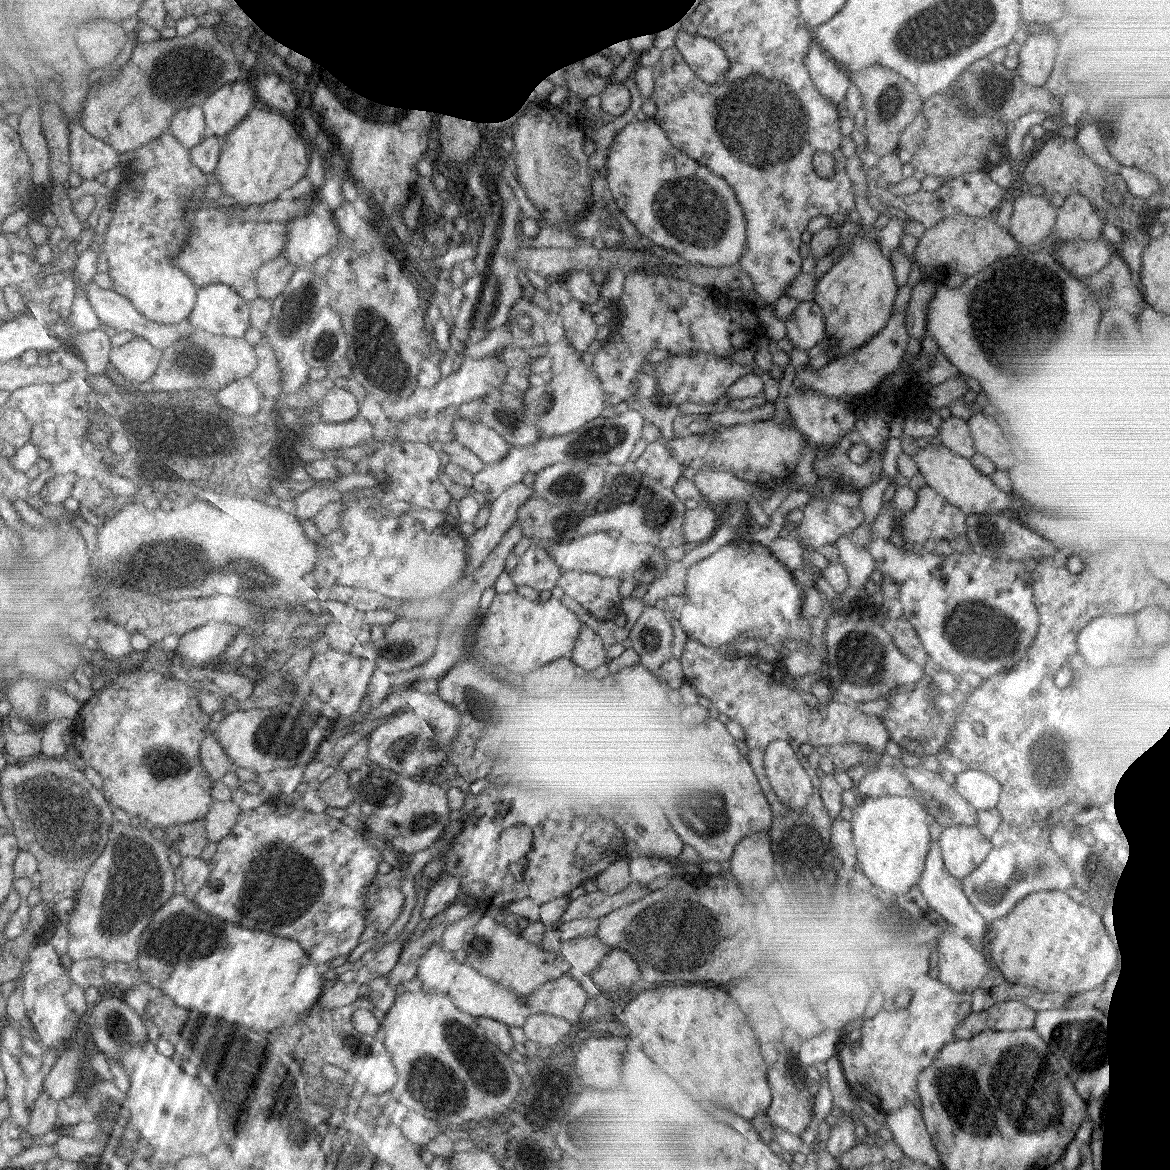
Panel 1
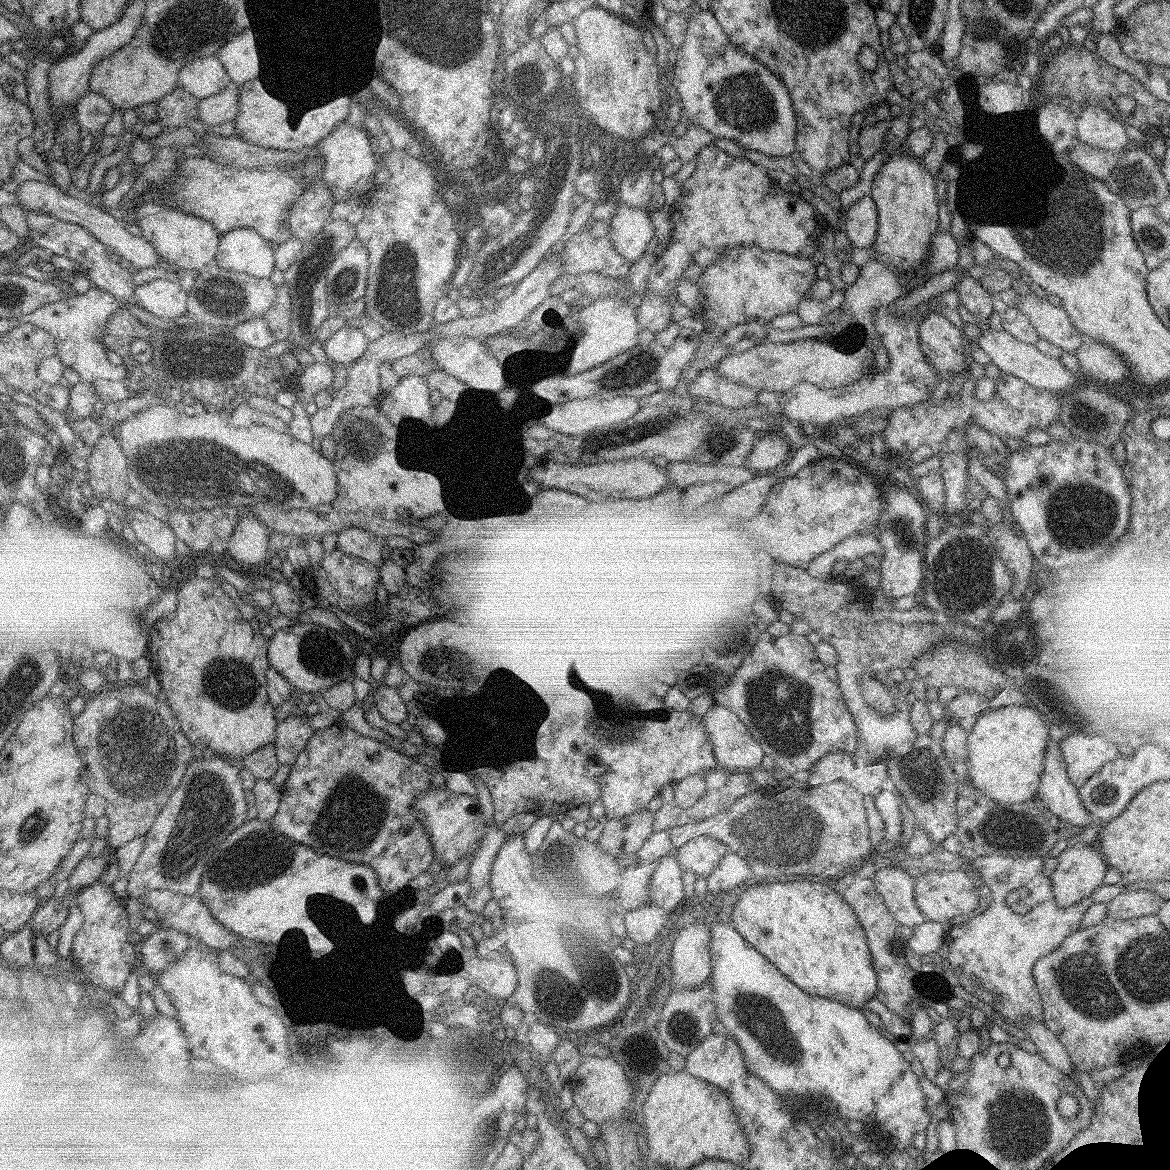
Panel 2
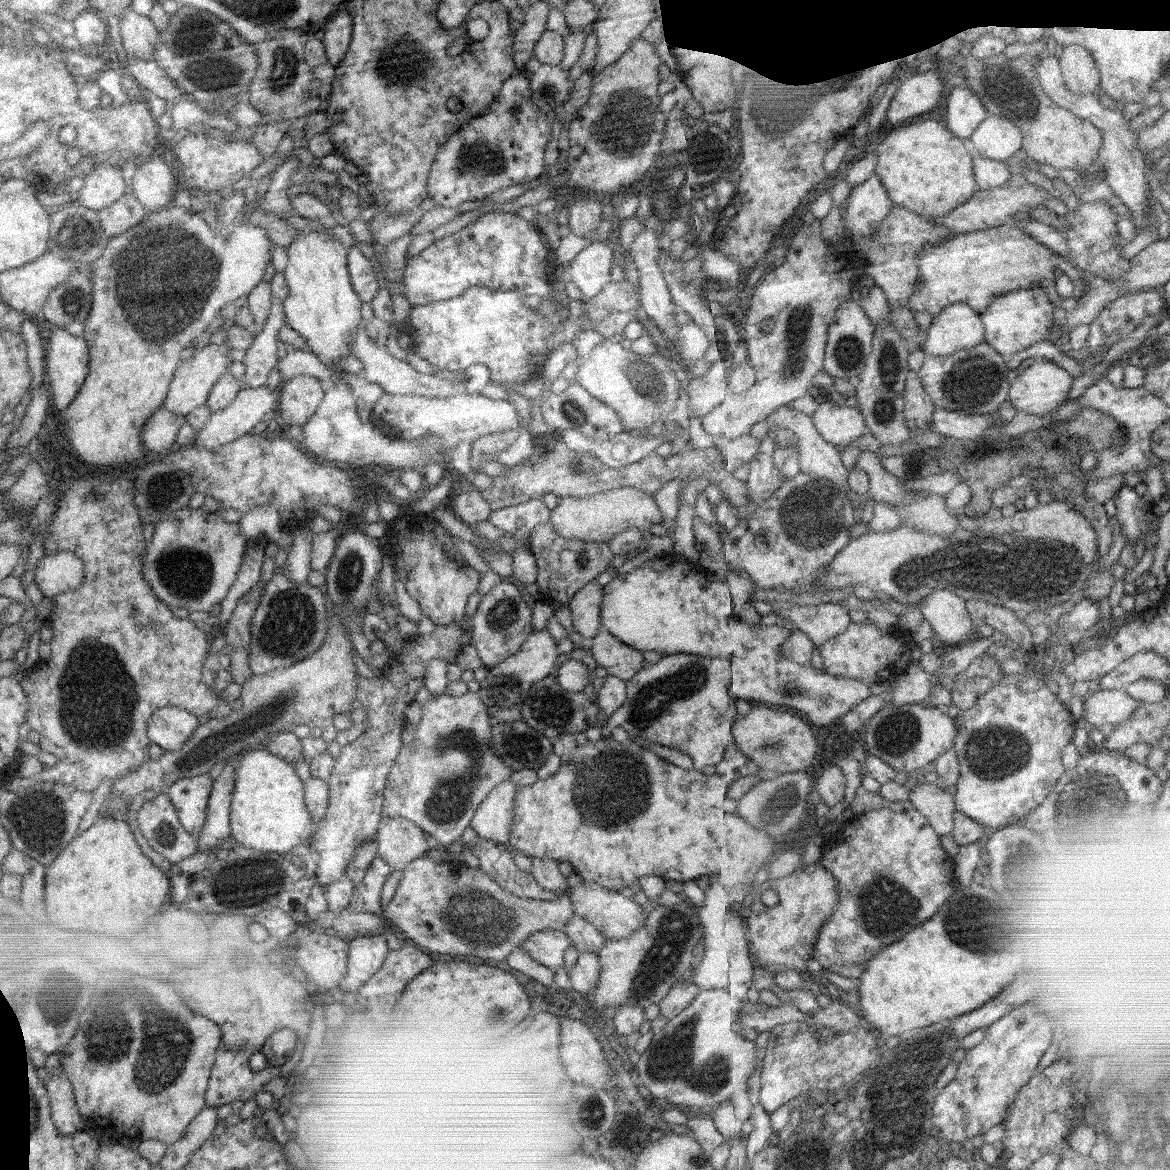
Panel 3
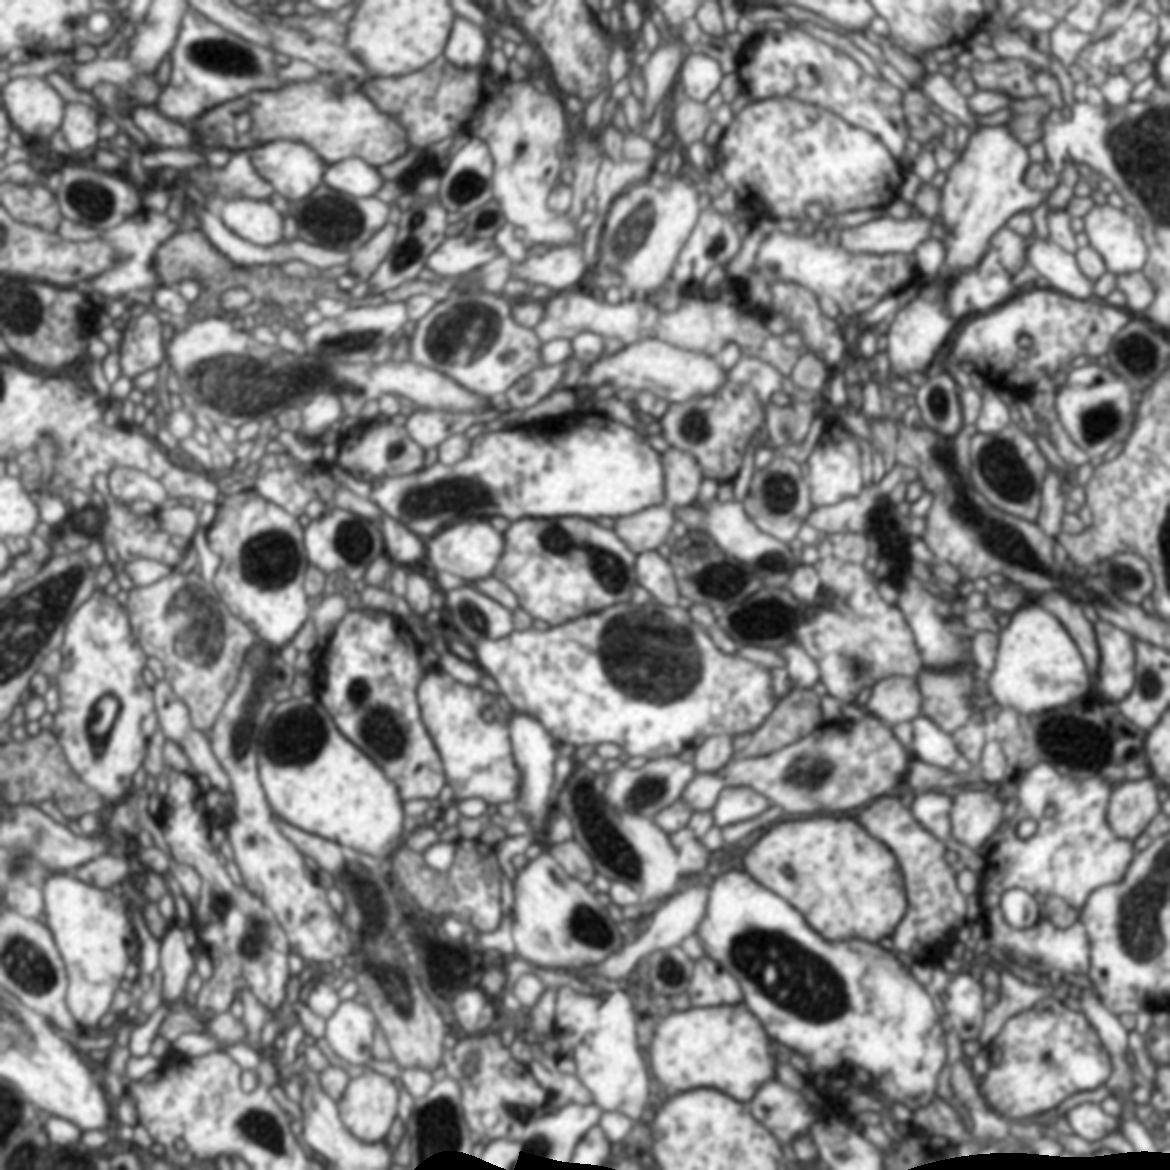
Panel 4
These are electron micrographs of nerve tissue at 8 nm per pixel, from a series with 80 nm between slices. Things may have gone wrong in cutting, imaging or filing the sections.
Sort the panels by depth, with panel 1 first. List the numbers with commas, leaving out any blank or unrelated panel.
1, 2, 3, 4

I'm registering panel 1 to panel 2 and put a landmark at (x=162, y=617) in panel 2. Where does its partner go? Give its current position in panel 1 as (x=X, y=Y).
(x=96, y=699)

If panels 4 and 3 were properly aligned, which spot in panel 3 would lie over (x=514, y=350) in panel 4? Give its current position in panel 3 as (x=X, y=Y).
(x=758, y=534)

